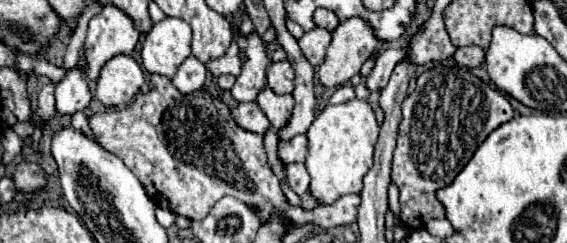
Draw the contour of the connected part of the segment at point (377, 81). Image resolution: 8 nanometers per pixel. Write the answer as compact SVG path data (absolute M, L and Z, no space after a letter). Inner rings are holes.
M387 48L387 50L381 50L377 60L375 60L375 66L371 68L369 76L365 78L365 86L369 92L381 92L387 82L389 82L389 76L395 68L395 64L399 60L403 60L405 56L405 50L403 48Z

